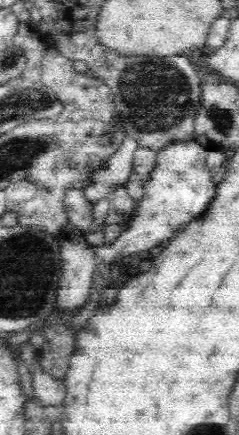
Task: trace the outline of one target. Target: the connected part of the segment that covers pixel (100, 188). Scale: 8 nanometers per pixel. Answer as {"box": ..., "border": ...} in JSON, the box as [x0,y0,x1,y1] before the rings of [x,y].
{"box":[84,137,139,204],"border":[[[126,137],[120,145],[119,151],[110,159],[104,170],[95,174],[95,181],[84,190],[85,198],[92,204],[110,195],[116,185],[128,182],[134,165],[134,157],[139,149],[139,142],[135,137]]]}

